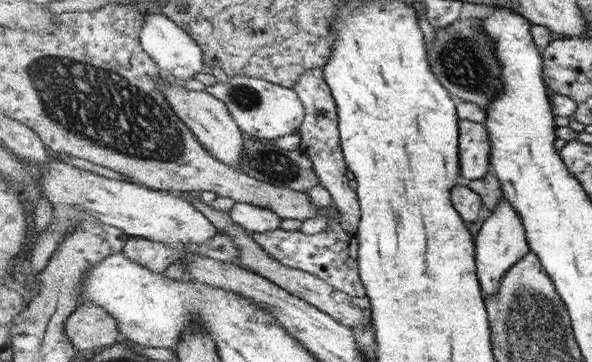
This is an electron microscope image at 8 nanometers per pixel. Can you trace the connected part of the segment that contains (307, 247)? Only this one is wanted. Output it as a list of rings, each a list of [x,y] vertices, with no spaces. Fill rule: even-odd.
[[[281,228],[273,232],[249,234],[257,241],[262,249],[277,259],[282,265],[299,269],[324,280],[334,289],[342,291],[355,298],[367,297],[358,272],[359,243],[356,233],[347,233],[339,228],[329,228],[312,235],[302,230],[285,231]]]

